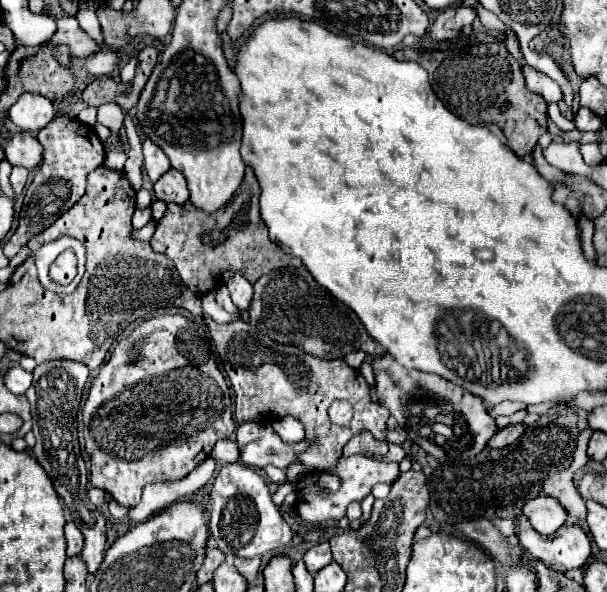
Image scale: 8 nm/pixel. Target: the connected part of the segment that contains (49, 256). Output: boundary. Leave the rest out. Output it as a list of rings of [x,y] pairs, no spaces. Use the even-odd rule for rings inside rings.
[[[60,238],[60,240],[56,240],[56,242],[50,242],[50,244],[42,246],[42,248],[36,252],[36,268],[38,268],[38,276],[40,276],[42,286],[48,288],[48,290],[54,290],[54,292],[62,292],[62,294],[72,292],[72,290],[78,286],[78,282],[80,282],[80,278],[82,278],[82,274],[84,274],[84,260],[86,260],[86,258],[84,258],[84,246],[82,246],[78,240],[74,240],[74,238]],[[68,248],[74,250],[74,254],[76,254],[76,258],[78,258],[78,274],[76,274],[76,278],[74,278],[70,284],[62,286],[62,284],[50,280],[48,268],[50,268],[52,262],[54,262],[64,250],[68,250]]]

